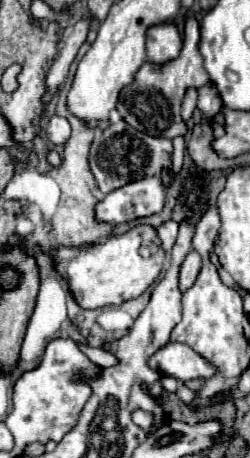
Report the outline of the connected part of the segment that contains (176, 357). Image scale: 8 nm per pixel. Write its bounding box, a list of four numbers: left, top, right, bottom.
[148,343,216,381]

